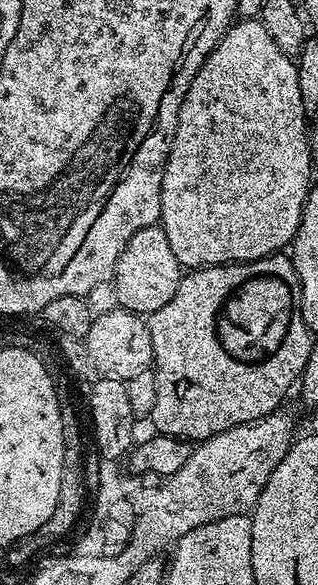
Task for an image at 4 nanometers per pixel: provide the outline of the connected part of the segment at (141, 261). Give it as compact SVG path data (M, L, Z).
M162 225L141 228L141 232L133 232L129 244L125 244L125 252L121 252L117 260L113 279L115 298L119 301L116 303L140 316L150 316L157 312L157 308L173 300L180 277L179 261L177 256L173 256L173 248L169 248L169 236L165 236Z

